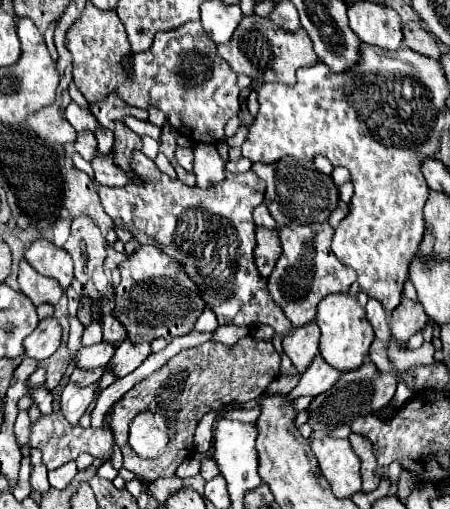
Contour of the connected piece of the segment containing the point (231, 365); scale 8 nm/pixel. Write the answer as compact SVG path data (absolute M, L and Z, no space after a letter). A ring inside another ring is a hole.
M251 334L241 338L235 346L225 346L219 342L205 342L195 348L181 350L171 360L167 360L159 370L149 374L145 380L137 382L121 400L117 400L111 412L105 414L103 424L113 430L115 442L123 452L125 468L139 474L145 484L161 476L173 476L175 468L189 456L193 456L193 434L197 422L211 410L221 410L227 404L245 404L259 398L269 384L279 376L279 354L271 342L253 338ZM185 372L185 380L177 374ZM143 410L161 412L167 420L169 442L165 452L155 460L139 458L129 442L129 422Z

